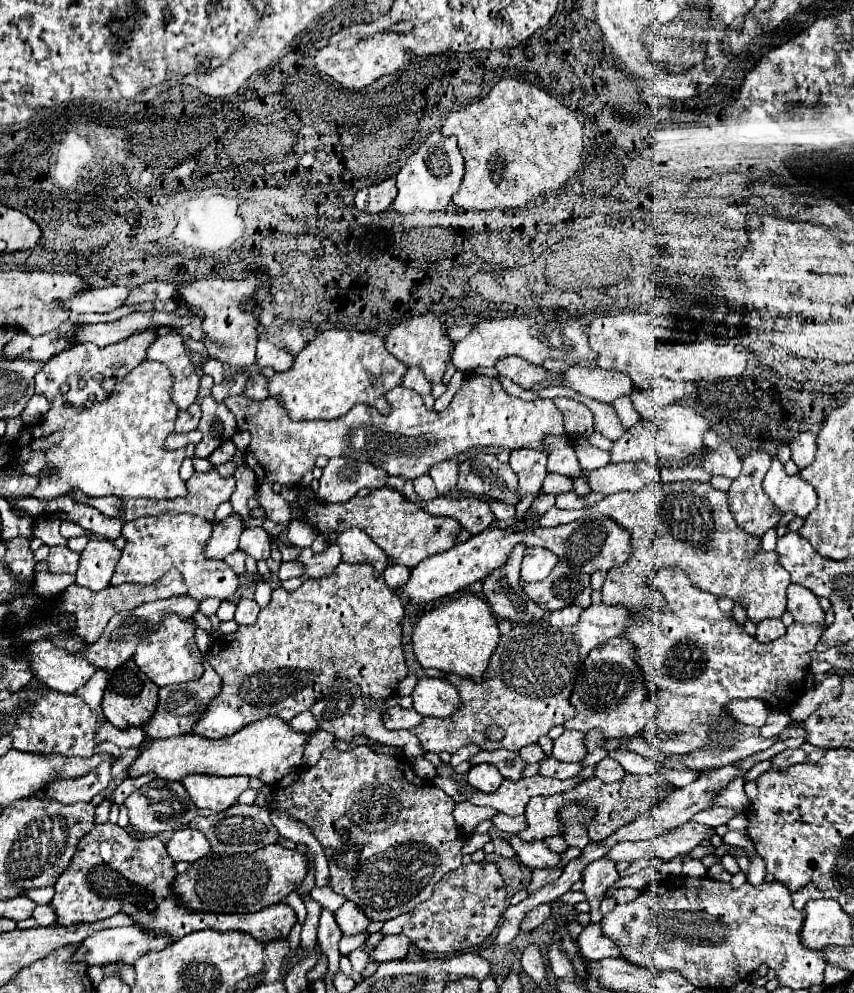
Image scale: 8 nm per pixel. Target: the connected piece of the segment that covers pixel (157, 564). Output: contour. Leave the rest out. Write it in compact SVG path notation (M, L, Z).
M165 512L159 516L141 516L133 522L123 524L123 528L125 528L123 538L127 538L127 544L123 548L123 556L115 568L111 584L123 582L149 584L159 580L171 568L175 568L183 574L191 598L227 600L237 592L239 586L237 574L223 560L205 560L203 556L203 548L213 530L211 522L201 520L199 516L193 514Z

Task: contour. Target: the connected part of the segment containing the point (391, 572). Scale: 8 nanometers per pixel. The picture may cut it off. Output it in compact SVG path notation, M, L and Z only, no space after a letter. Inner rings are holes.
M387 566L385 568L385 582L391 590L397 590L399 586L405 586L405 582L409 580L409 572L405 566Z

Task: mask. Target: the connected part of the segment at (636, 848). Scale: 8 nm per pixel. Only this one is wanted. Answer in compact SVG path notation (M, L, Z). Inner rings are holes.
M687 822L665 836L657 836L651 840L635 840L635 842L621 842L609 850L611 860L639 860L639 858L661 858L673 860L675 856L691 852L703 840L709 840L713 832L697 822Z

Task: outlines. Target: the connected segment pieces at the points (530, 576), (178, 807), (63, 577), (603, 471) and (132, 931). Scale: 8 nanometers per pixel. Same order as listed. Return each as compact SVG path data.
M527 548L521 562L521 580L523 582L539 582L549 576L553 566L559 562L557 554L547 548Z
M151 780L149 784L141 786L139 790L135 790L133 794L129 794L123 802L123 806L129 812L129 822L139 830L139 832L147 832L147 834L161 834L165 830L181 830L187 828L189 822L195 816L201 816L203 810L199 810L193 800L189 798L187 790L183 788L181 782L177 780Z
M37 572L35 574L35 592L45 598L55 596L55 594L61 594L73 582L75 582L75 575L69 573Z
M609 462L597 470L581 470L593 492L615 494L621 490L637 492L649 482L659 480L659 472L649 462Z
M137 926L109 928L89 936L89 940L85 940L79 946L73 958L75 962L87 960L87 964L99 964L99 966L111 964L111 962L135 964L135 960L141 958L145 952L163 950L173 942L175 940L169 934L157 936Z

